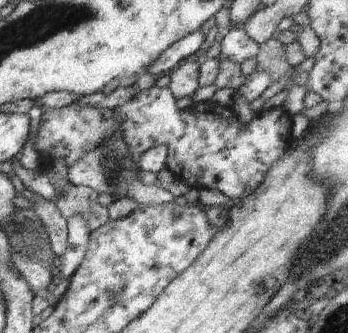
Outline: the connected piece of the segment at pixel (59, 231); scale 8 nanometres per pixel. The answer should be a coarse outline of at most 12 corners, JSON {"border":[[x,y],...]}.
{"border":[[27,188],[21,195],[34,205],[56,257],[67,248],[67,220],[55,205]]}

